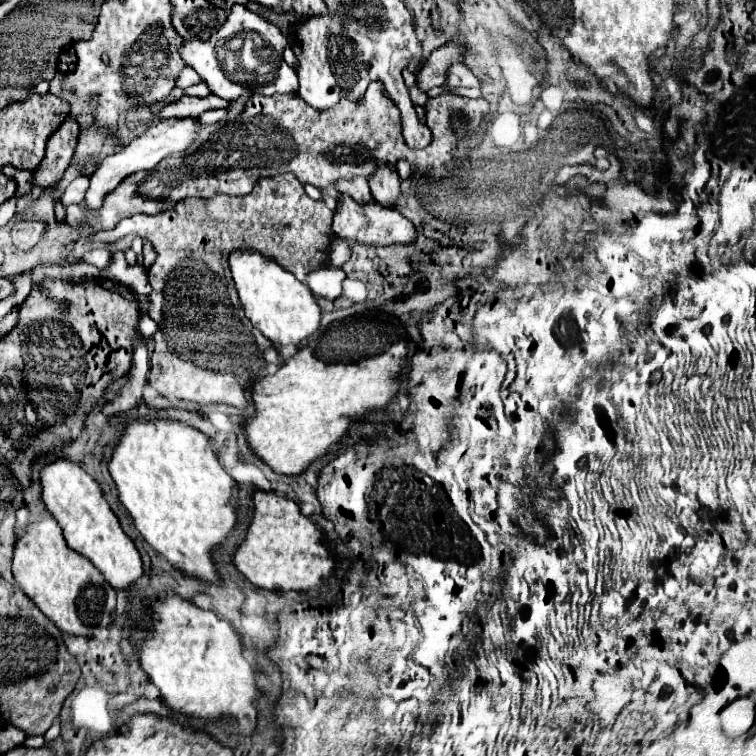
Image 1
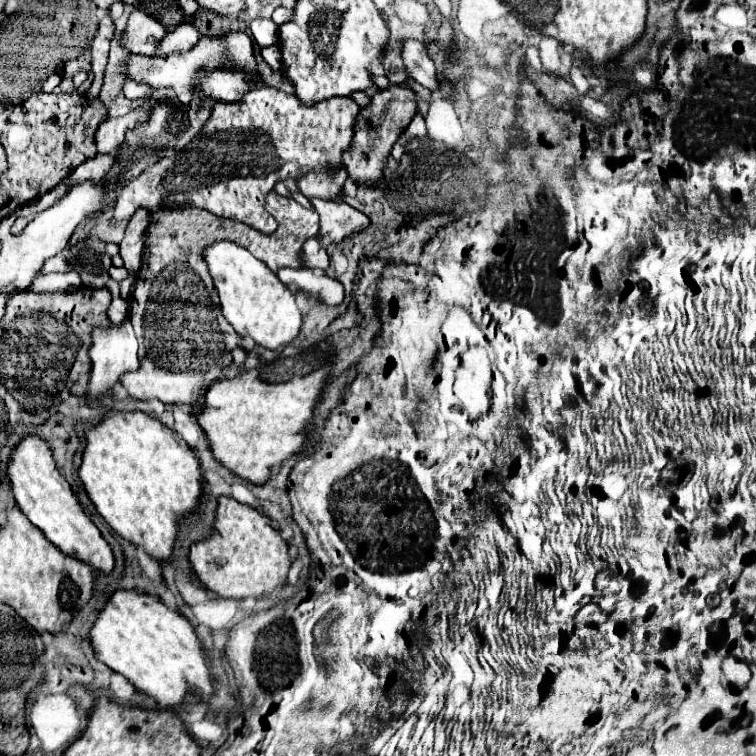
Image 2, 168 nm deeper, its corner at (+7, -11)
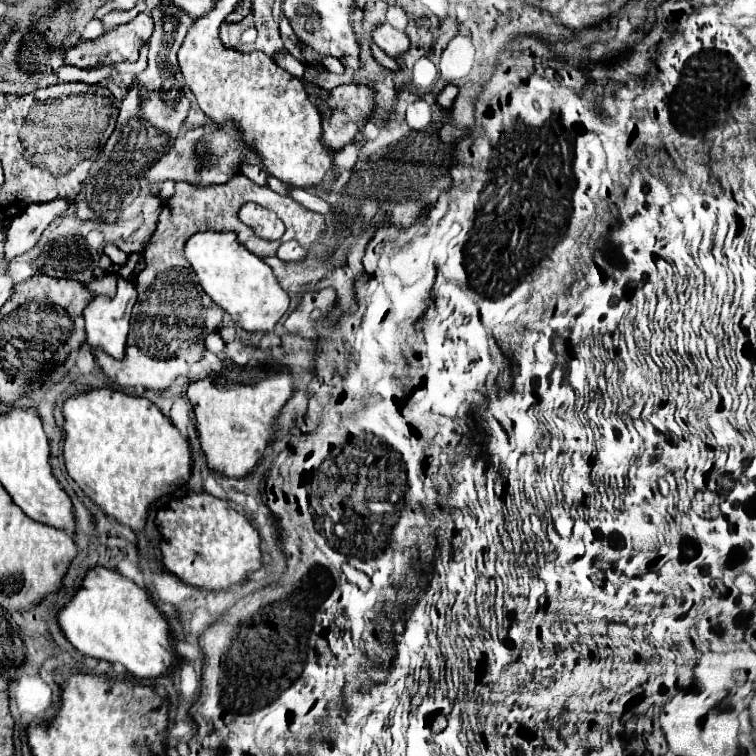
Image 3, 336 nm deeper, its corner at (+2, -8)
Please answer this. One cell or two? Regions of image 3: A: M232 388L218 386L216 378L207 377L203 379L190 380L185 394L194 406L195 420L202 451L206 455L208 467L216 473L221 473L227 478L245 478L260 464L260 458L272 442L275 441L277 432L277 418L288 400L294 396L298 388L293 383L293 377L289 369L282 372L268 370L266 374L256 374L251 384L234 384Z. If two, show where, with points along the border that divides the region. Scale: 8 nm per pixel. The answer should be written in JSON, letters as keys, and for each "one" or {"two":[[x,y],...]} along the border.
{"A":"one"}

